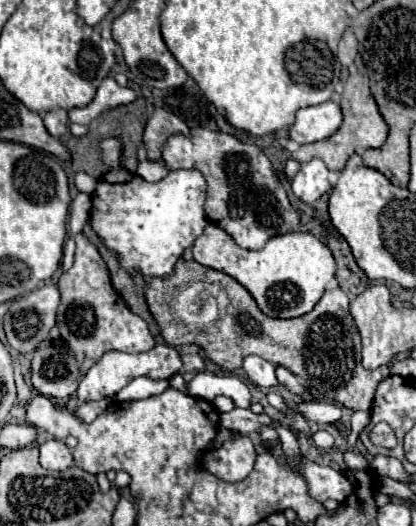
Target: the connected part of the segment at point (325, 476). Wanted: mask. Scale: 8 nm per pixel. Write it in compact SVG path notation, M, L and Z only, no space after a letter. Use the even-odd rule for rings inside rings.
M305 461L303 477L307 481L309 495L319 503L325 503L327 499L335 499L343 503L347 495L353 491L349 479L341 471L331 467L321 467L313 461Z

